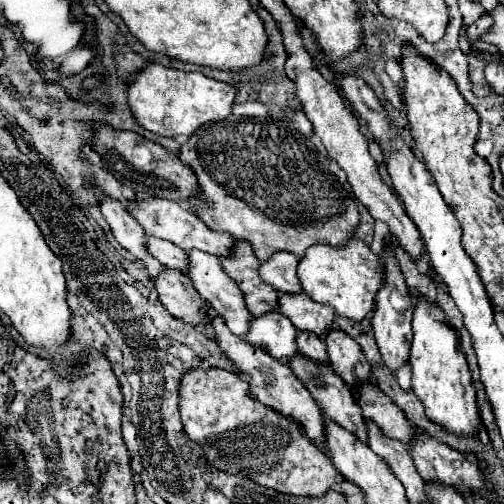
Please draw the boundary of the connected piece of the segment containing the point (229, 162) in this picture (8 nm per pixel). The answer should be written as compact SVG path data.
M231 114L223 122L209 122L195 130L181 146L179 156L199 180L201 194L189 198L195 214L211 230L227 232L235 240L243 238L235 242L231 258L219 260L225 274L237 282L253 316L271 312L277 306L277 290L257 274L259 260L267 260L277 250L287 250L301 258L307 246L319 242L341 246L359 224L357 204L351 200L349 188L341 186L333 174L329 158L283 120Z

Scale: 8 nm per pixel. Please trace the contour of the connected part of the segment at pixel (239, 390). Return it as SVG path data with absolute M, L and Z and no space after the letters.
M193 368L189 374L183 374L179 396L185 434L189 436L189 440L195 440L203 448L211 466L229 474L243 474L261 486L291 496L323 496L331 490L333 484L341 482L341 474L335 470L333 464L325 464L325 460L329 458L303 434L303 428L295 420L285 418L283 414L251 398L249 384L239 374L227 372L223 368L211 368L207 372L201 368Z

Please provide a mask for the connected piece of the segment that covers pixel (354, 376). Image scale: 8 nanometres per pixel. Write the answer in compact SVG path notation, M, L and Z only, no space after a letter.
M331 330L327 338L323 338L327 344L327 358L333 366L333 370L353 388L359 382L369 378L371 366L365 360L361 346L343 330Z

